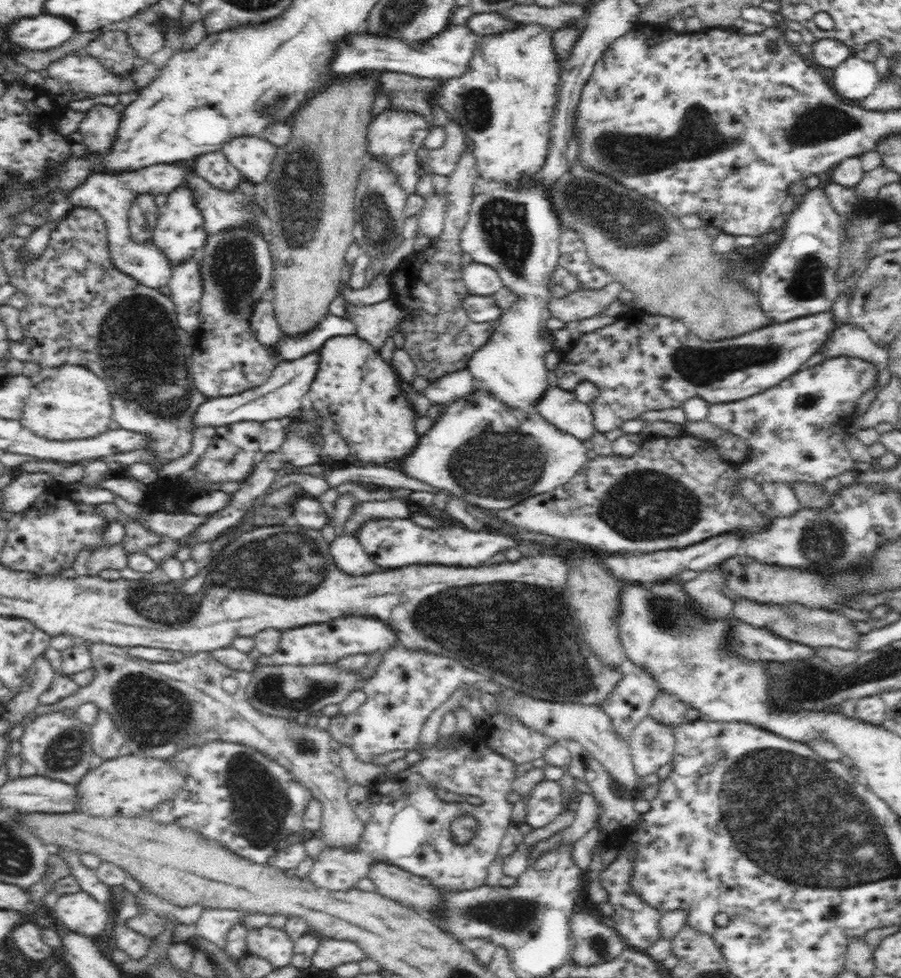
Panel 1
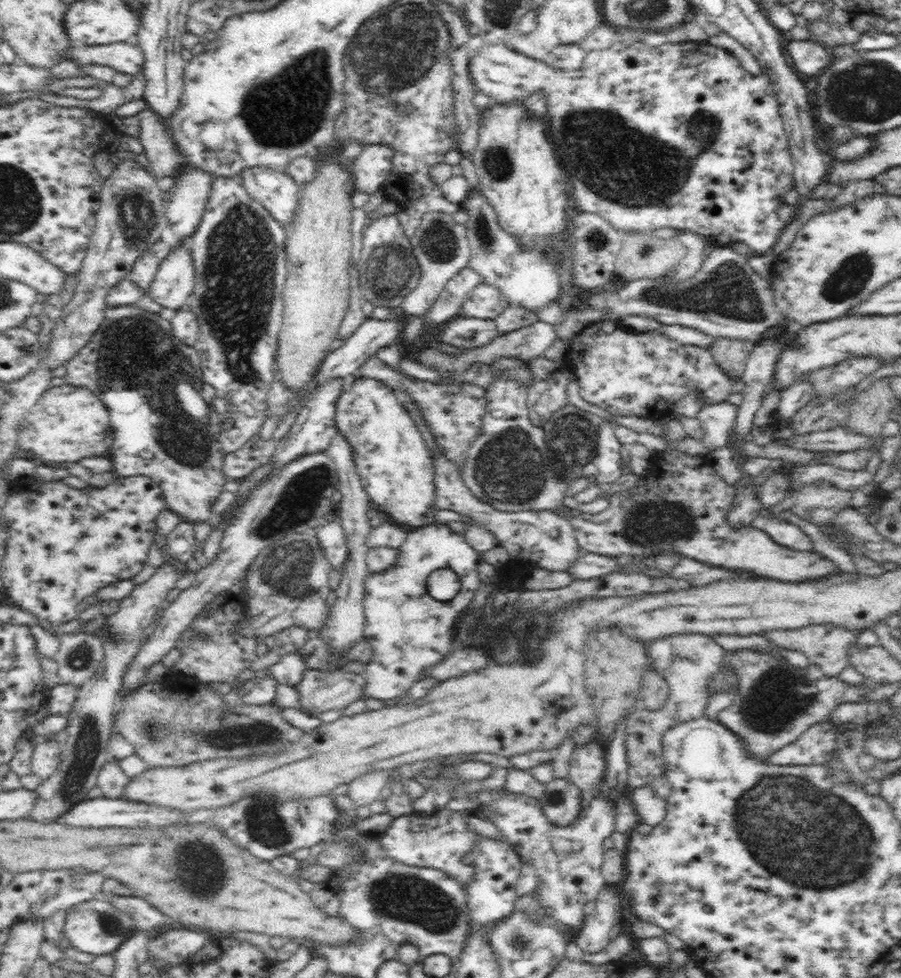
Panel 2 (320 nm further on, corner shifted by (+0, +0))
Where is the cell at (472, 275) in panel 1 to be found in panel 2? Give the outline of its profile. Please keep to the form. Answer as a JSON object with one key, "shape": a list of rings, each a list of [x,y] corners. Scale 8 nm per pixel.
{"shape":[[[483,282],[467,294],[461,316],[494,320],[510,305],[498,288]]]}

